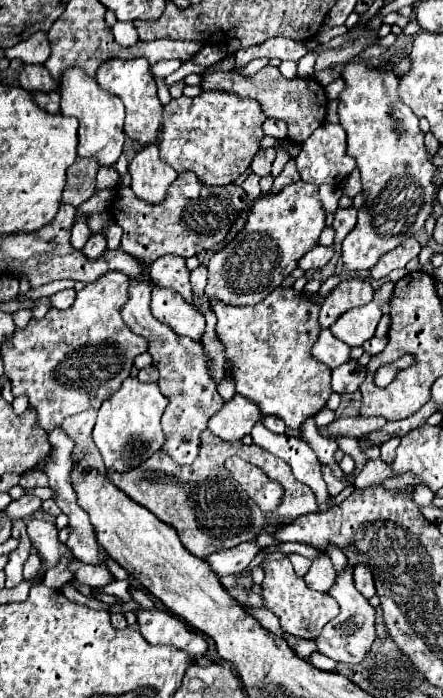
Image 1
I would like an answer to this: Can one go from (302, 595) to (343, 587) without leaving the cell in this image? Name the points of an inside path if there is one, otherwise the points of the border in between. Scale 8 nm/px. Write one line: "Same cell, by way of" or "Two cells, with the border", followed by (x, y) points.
Two cells, with the border (315, 640), (320, 636), (322, 629), (339, 613), (337, 601), (333, 600), (333, 597), (327, 596), (326, 593)

